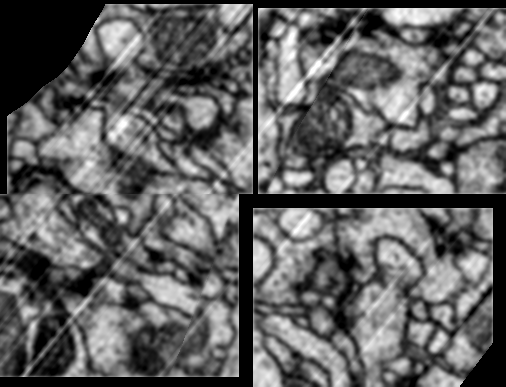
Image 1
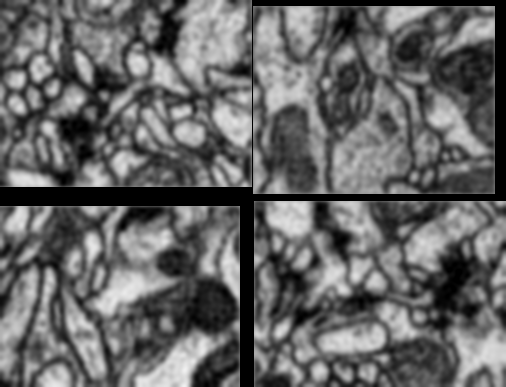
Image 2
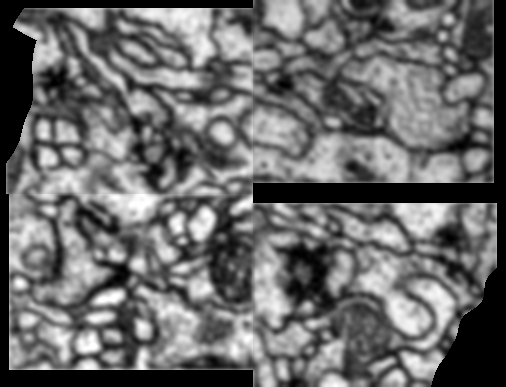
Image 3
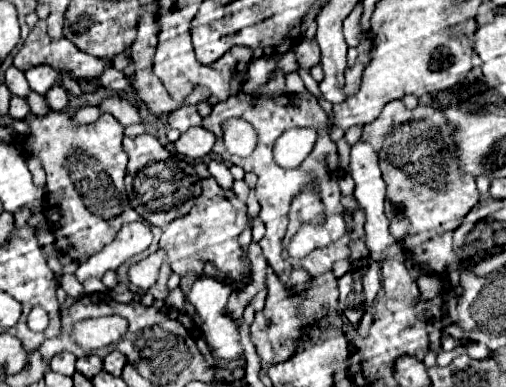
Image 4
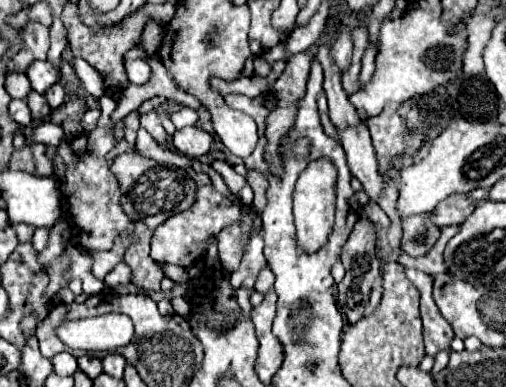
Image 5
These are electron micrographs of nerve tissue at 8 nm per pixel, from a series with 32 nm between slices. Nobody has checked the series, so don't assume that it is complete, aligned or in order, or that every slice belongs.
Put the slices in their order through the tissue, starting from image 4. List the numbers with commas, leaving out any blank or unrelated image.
4, 1, 3, 5, 2

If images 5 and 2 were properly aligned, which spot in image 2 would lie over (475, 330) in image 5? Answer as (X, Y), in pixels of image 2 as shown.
(463, 142)

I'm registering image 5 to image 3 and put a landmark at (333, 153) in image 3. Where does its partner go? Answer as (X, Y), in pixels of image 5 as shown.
(308, 283)

